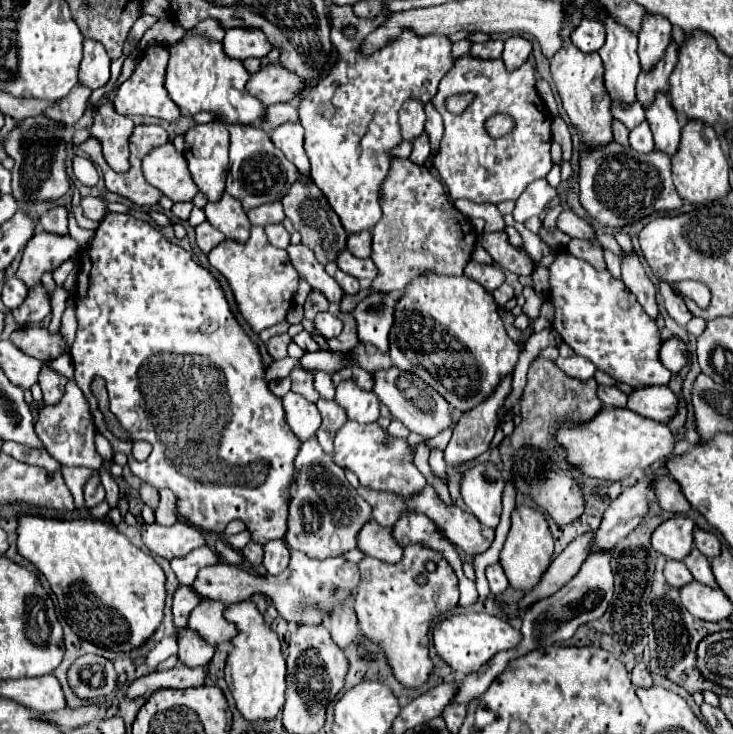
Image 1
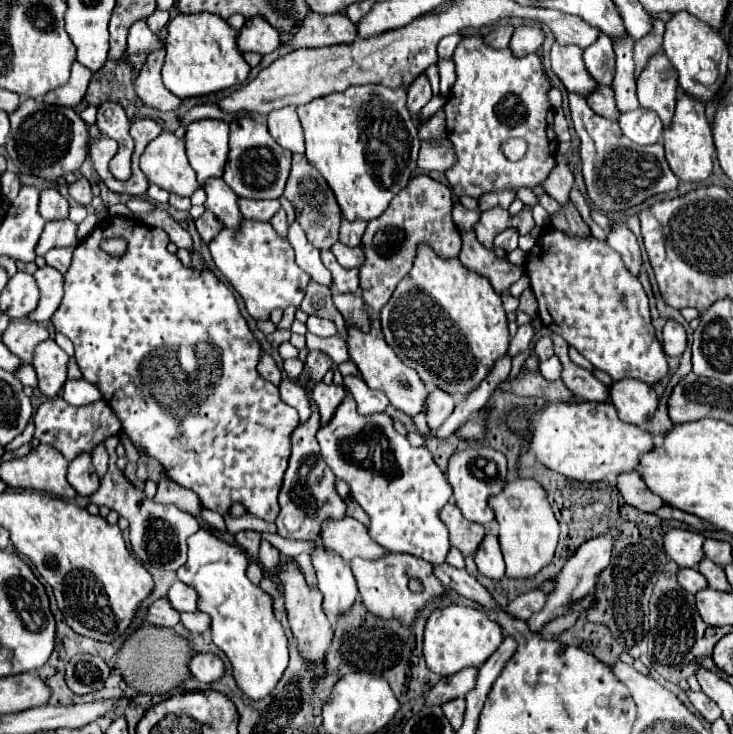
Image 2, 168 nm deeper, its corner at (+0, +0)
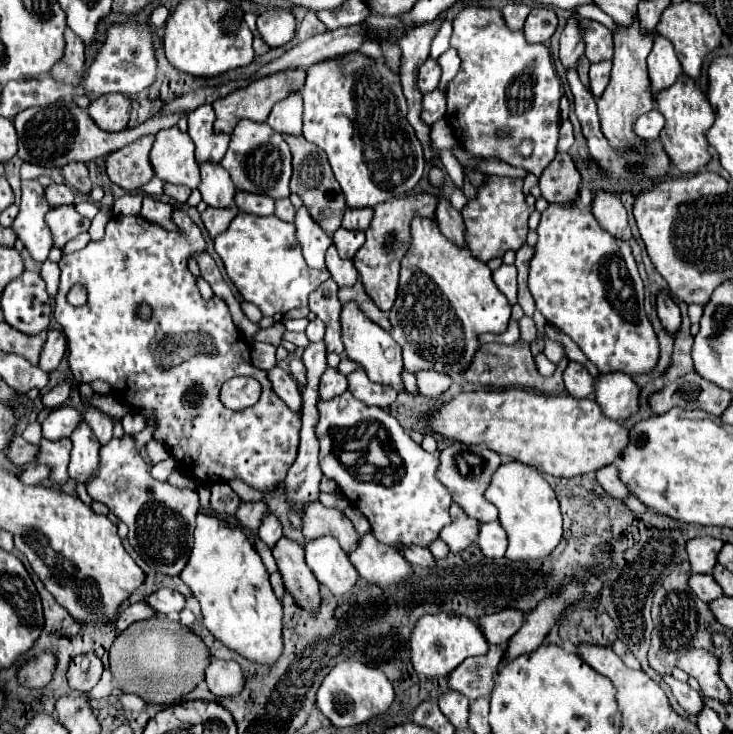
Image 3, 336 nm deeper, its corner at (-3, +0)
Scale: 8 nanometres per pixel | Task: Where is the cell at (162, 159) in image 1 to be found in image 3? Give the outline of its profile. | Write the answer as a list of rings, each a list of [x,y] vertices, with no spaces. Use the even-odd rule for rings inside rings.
[[[177,125],[157,133],[151,149],[151,163],[159,179],[197,189],[199,165],[195,161],[195,145]]]

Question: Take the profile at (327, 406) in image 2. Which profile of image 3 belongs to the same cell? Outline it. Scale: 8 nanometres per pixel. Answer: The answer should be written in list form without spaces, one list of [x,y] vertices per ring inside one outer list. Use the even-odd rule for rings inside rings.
[[[327,365],[325,373],[321,375],[321,381],[319,381],[319,397],[333,399],[333,397],[337,397],[339,393],[345,393],[345,391],[347,391],[345,375],[341,375],[337,369]]]

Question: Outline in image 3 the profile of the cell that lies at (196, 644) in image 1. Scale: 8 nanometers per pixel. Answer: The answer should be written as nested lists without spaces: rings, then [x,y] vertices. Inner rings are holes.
[[[213,661],[205,671],[207,687],[217,697],[235,697],[245,687],[245,677],[235,661]]]

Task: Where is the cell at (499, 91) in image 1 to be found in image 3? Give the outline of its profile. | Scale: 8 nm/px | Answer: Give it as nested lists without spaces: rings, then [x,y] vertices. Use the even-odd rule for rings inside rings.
[[[467,5],[453,19],[451,47],[459,53],[461,69],[445,91],[445,119],[457,143],[477,157],[499,157],[513,167],[541,175],[557,153],[559,135],[561,83],[549,49],[527,43],[523,31],[511,31],[499,9],[473,5]],[[523,139],[533,141],[531,157],[523,157],[517,151]]]

